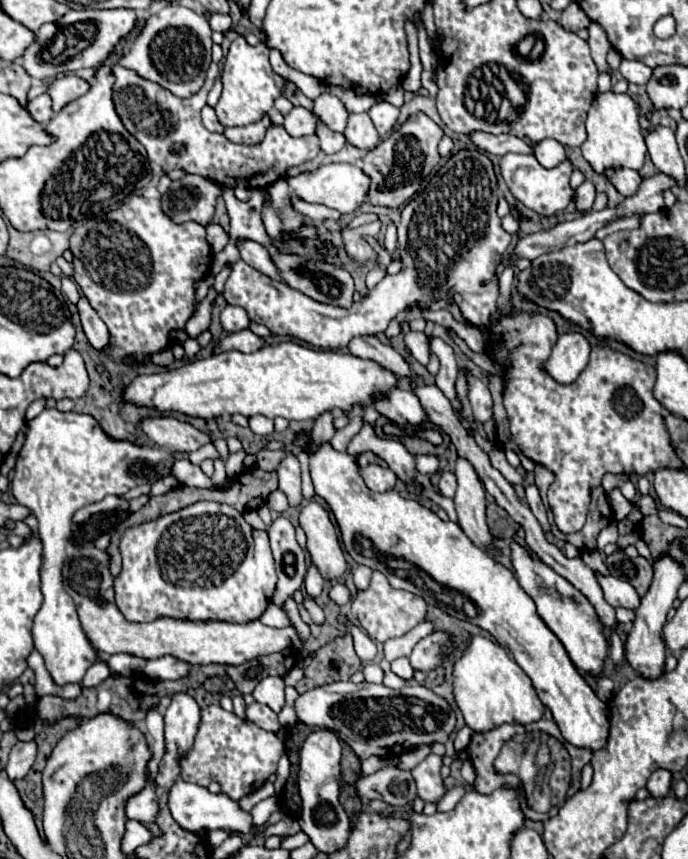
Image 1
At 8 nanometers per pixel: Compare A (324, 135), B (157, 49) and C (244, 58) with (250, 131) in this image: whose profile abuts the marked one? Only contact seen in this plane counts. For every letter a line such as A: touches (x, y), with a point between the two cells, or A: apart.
A: apart
B: apart
C: touches (248, 124)

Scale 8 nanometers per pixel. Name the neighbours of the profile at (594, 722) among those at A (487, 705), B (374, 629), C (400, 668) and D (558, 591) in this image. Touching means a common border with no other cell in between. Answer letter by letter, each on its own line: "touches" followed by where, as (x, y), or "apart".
A: touches (523, 671)
B: touches (399, 588)
C: apart
D: touches (548, 626)

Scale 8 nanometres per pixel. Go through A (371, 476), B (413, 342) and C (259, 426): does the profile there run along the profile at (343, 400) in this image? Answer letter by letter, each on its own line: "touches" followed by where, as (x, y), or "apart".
A: apart
B: apart
C: touches (262, 414)

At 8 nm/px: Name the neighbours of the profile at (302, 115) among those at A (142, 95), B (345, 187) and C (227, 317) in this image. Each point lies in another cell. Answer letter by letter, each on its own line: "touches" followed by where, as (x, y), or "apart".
A: touches (294, 135)
B: apart
C: apart

